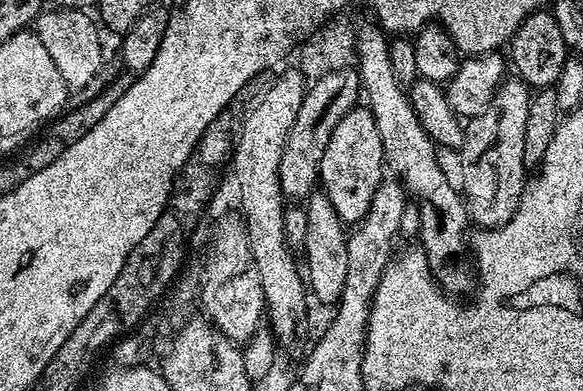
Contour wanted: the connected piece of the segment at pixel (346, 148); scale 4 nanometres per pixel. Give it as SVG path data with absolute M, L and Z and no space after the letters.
M354 107L347 115L343 115L343 119L339 119L335 131L331 131L331 139L327 141L327 151L323 151L319 170L320 188L327 195L327 199L331 199L331 207L335 207L339 219L346 226L356 226L357 222L363 220L367 215L367 211L371 207L371 199L381 186L383 180L381 169L383 170L384 165L383 143L379 139L379 131L375 127L375 119L371 115L371 111L368 107Z

